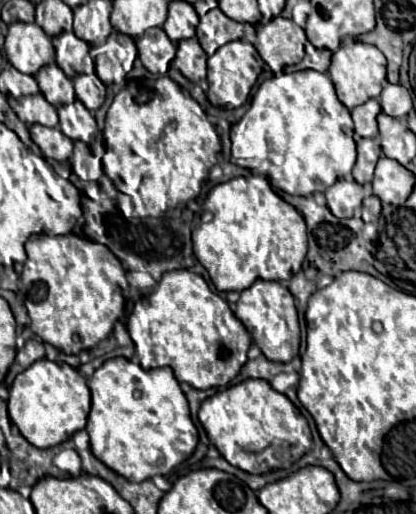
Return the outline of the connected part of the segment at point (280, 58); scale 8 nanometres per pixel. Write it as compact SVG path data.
M274 17L268 25L258 29L256 51L268 63L268 67L280 75L284 67L296 65L304 57L307 42L305 31L290 19Z

